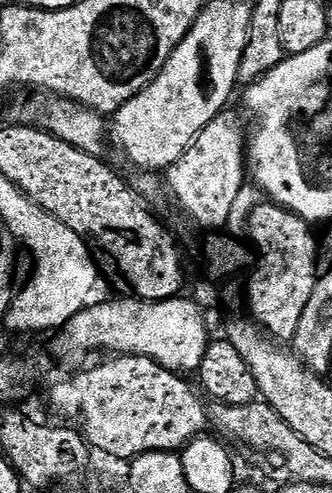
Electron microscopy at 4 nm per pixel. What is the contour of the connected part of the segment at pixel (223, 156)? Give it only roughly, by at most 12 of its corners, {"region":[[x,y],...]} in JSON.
{"region":[[206,123],[166,173],[200,225],[229,224],[246,182],[246,133]]}

